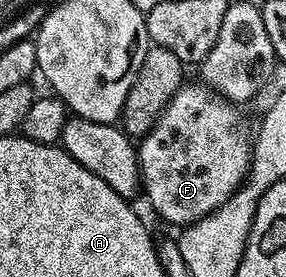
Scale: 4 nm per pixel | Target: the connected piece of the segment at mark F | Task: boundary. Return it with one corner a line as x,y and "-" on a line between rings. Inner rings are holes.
187,82
174,94
172,101
168,101
154,128
141,136
137,149
144,176
144,195
146,191
146,199
150,202
151,209
164,222
175,223
175,228
181,229
200,221
208,213
224,205
224,201
228,201
228,197
242,186
244,179
241,174
238,176
238,171
247,170
248,160
254,154
252,127
246,124
242,111
239,104
216,94
201,82

